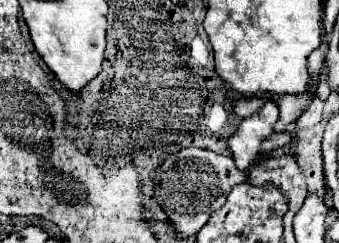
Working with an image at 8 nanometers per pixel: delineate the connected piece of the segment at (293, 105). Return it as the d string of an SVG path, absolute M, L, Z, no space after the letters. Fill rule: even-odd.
M303 92L299 95L283 95L280 99L275 99L274 102L277 104L280 116L278 122L274 126L275 132L282 132L291 123L296 121L305 104L314 97L315 94L309 94Z

